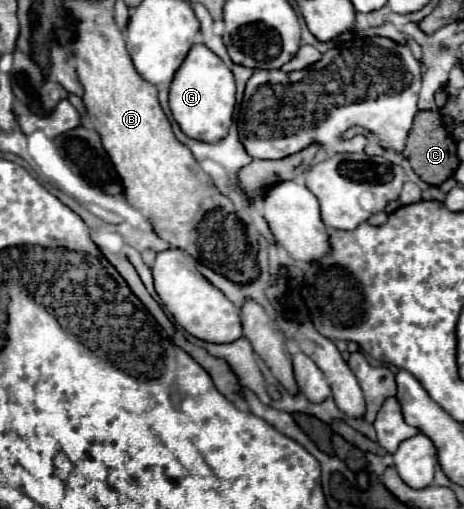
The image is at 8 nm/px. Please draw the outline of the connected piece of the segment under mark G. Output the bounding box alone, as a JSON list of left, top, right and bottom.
[170,45,236,143]

